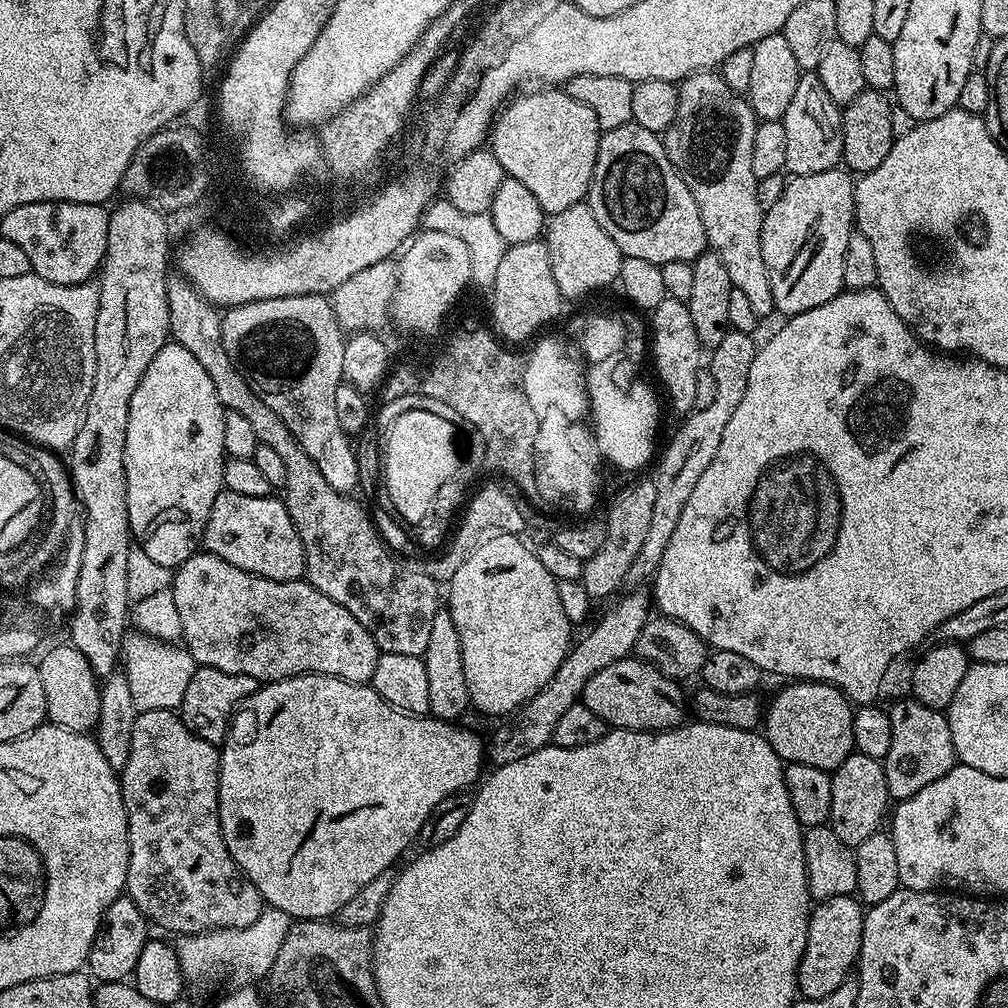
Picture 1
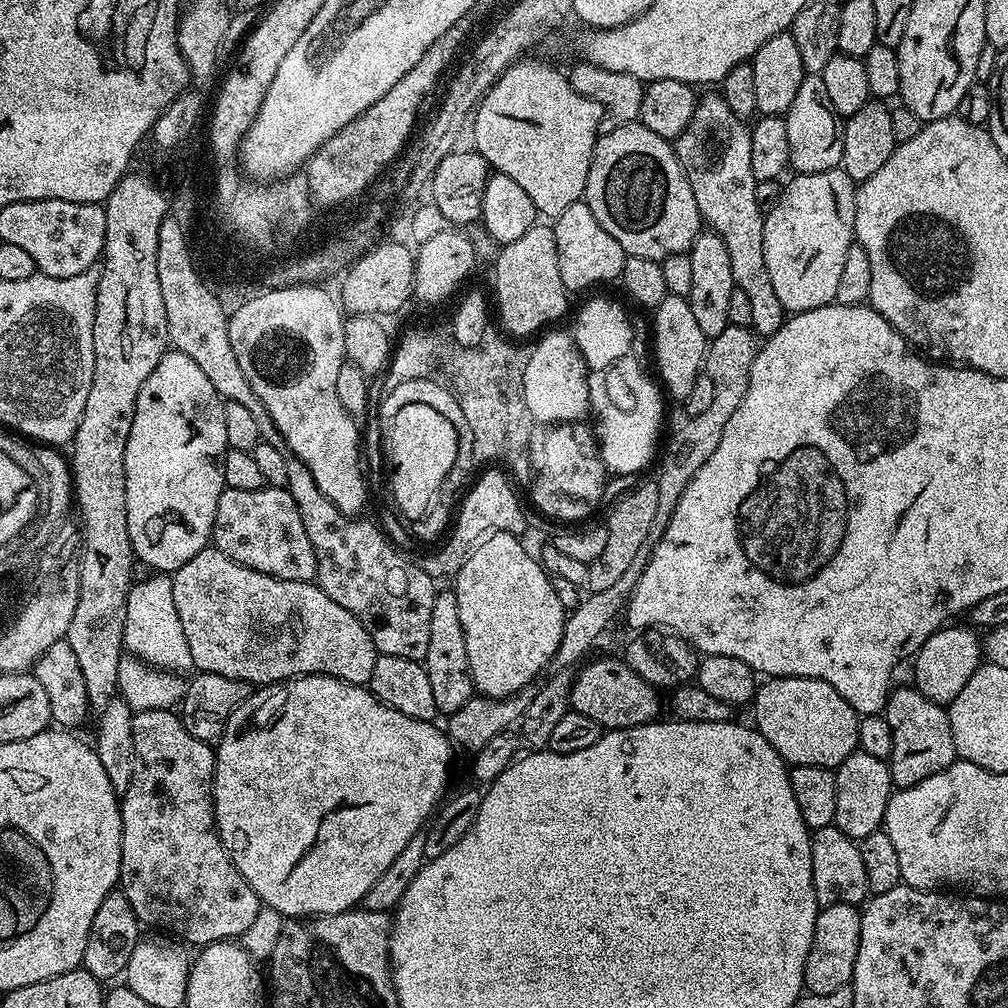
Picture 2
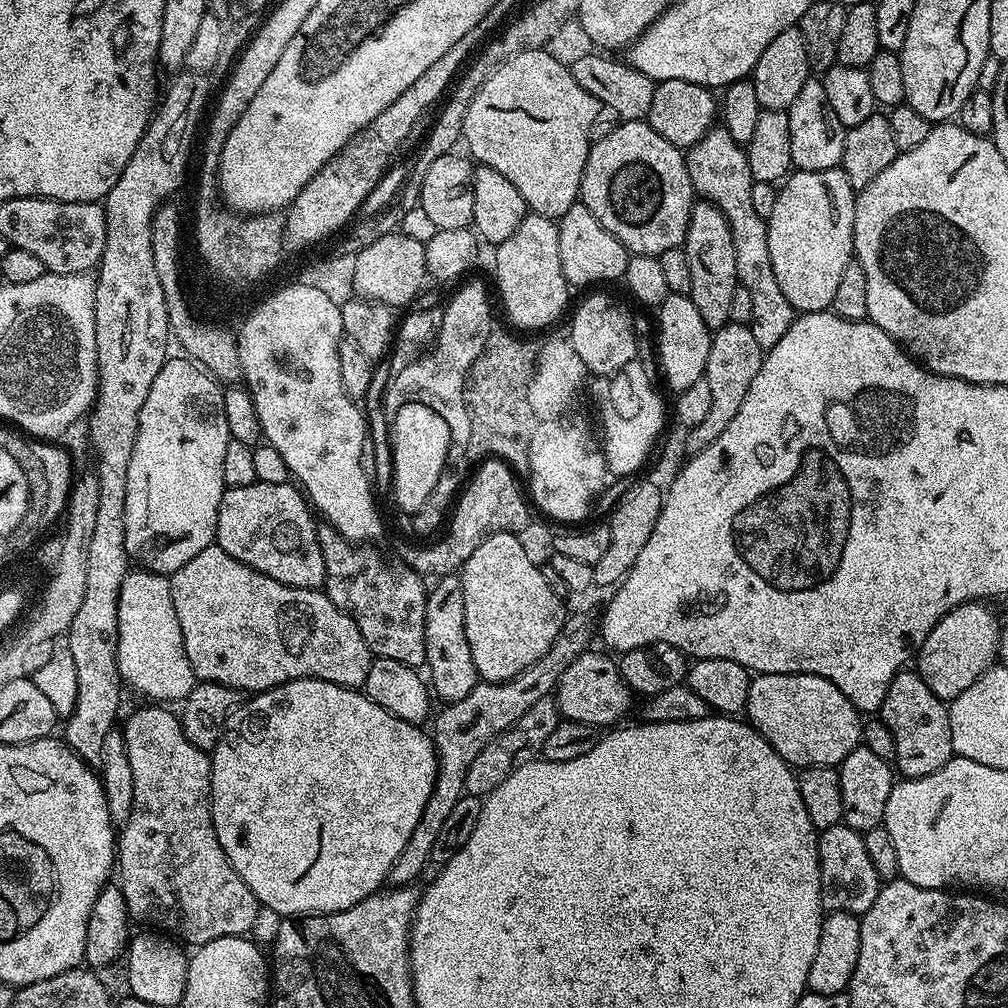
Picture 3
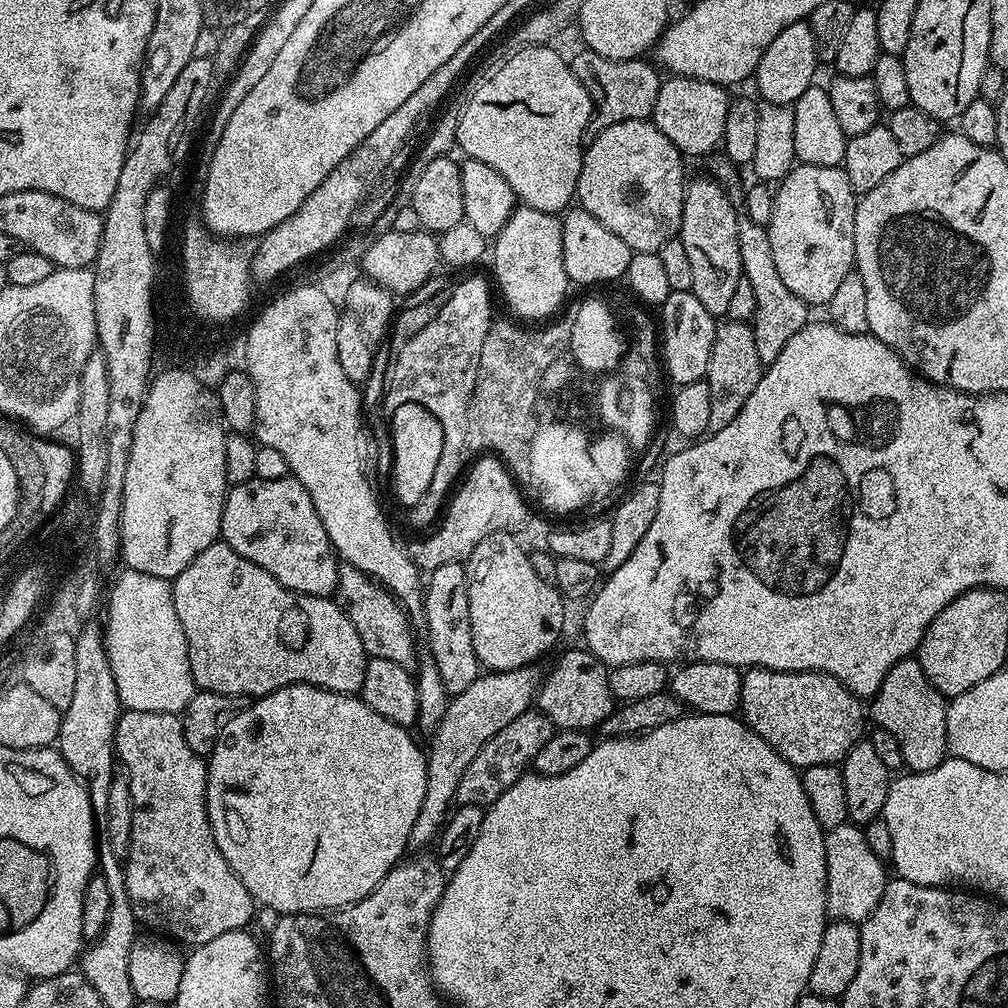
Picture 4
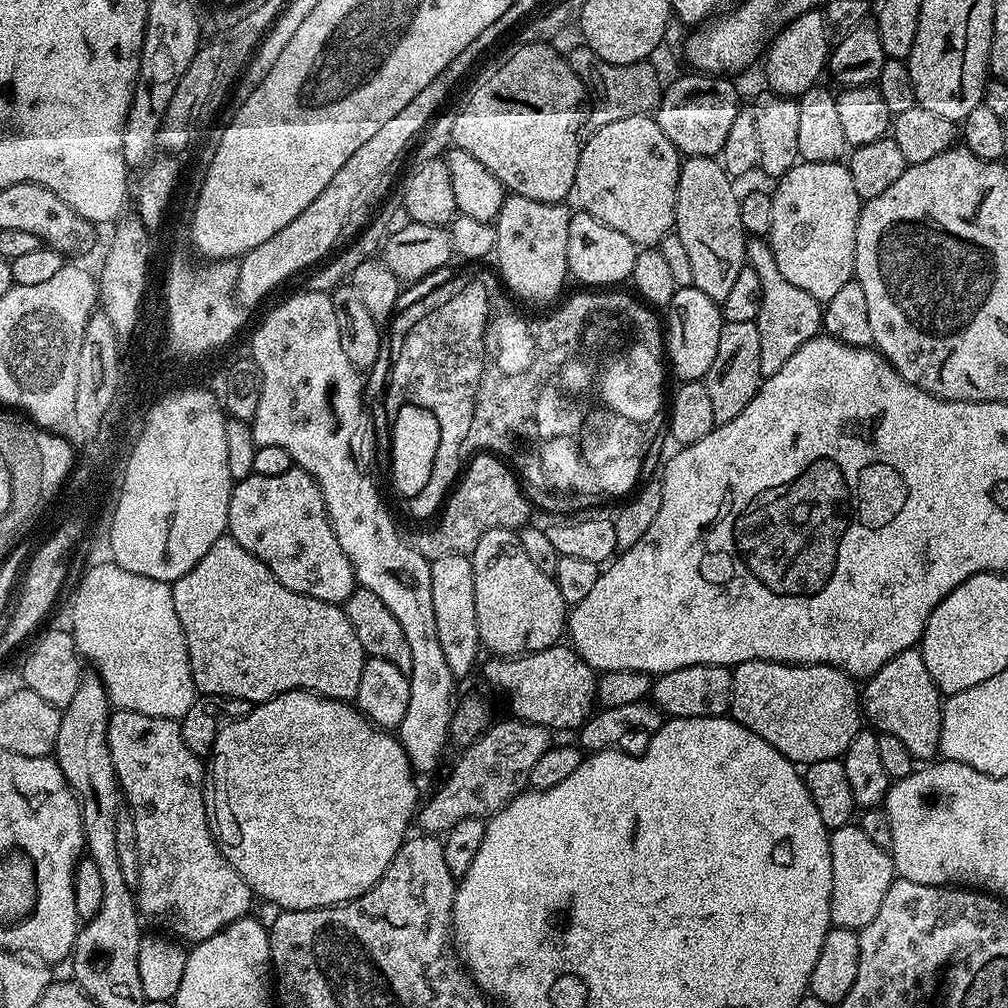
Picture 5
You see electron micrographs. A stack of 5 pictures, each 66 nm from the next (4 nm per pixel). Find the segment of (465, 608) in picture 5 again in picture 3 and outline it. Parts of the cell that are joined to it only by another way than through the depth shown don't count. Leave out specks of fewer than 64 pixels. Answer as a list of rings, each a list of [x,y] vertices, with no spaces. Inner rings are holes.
[[[459,575],[441,576],[433,584],[436,585],[428,588],[424,623],[426,680],[437,701],[453,704],[476,688],[478,677],[474,657],[470,654],[470,642],[466,642],[466,610]]]

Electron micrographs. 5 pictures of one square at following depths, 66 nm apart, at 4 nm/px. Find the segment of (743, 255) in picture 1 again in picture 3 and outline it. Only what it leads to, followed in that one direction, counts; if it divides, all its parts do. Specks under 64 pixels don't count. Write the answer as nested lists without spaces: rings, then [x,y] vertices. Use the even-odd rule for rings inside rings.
[[[714,126],[693,148],[687,149],[686,163],[695,195],[715,206],[729,224],[739,287],[750,294],[750,303],[754,306],[750,325],[752,333],[761,350],[773,348],[782,339],[782,334],[790,330],[798,313],[790,306],[790,302],[786,302],[786,294],[782,294],[778,278],[774,278],[774,266],[770,266],[768,221],[758,215],[750,203],[750,190],[754,181],[747,151],[722,126]]]

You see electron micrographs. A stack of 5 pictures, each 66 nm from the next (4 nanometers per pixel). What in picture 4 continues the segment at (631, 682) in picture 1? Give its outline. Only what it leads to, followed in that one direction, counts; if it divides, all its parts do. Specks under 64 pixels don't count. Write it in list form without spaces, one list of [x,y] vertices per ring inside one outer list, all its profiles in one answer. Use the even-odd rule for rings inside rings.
[[[587,647],[572,648],[556,660],[556,665],[543,677],[536,693],[535,707],[552,720],[557,729],[592,730],[612,713],[614,701],[608,685],[609,669]]]

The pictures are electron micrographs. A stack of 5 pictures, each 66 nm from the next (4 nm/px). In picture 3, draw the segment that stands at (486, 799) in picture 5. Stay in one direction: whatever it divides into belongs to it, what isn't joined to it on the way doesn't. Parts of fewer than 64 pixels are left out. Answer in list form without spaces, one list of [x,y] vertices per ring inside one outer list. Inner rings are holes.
[[[552,696],[542,698],[542,702],[534,702],[534,706],[530,706],[530,710],[526,710],[526,714],[522,714],[522,718],[514,722],[514,726],[510,726],[505,732],[495,736],[480,751],[478,758],[470,762],[464,783],[467,795],[483,798],[493,792],[514,771],[517,764],[521,763],[522,758],[535,753],[532,752],[535,748],[536,751],[543,749],[546,738],[550,738],[554,726],[558,726],[561,719],[560,707]]]

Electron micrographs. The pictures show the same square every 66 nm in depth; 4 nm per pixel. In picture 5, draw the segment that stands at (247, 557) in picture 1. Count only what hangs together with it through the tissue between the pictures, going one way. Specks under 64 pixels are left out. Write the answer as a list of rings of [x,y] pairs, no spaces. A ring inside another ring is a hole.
[[[293,466],[286,474],[273,476],[257,476],[255,474],[244,480],[235,481],[230,494],[230,510],[228,511],[227,535],[242,546],[242,550],[250,550],[254,558],[258,558],[290,590],[298,594],[306,594],[310,598],[318,598],[322,602],[343,605],[351,592],[355,592],[356,571],[350,566],[346,554],[342,554],[342,546],[334,534],[332,524],[328,520],[328,511],[316,480],[309,472]]]

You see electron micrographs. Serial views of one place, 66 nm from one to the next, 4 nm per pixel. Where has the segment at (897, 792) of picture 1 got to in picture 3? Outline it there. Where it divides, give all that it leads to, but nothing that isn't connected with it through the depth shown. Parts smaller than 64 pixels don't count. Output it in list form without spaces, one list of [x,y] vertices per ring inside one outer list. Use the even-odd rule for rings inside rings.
[[[897,672],[890,682],[890,690],[886,690],[886,698],[882,698],[878,719],[894,734],[894,768],[901,777],[917,780],[926,774],[934,774],[934,770],[946,766],[946,762],[952,759],[948,704],[940,700],[926,682],[922,682],[919,672]]]

